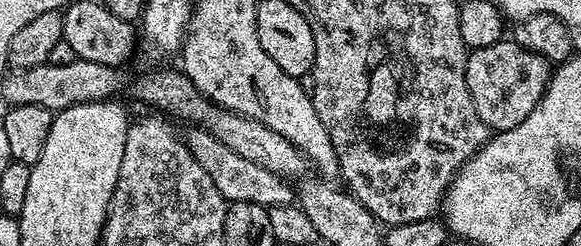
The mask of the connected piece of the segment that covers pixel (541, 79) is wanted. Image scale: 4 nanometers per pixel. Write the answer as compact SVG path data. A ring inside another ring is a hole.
M504 39L489 47L472 49L467 54L467 82L473 107L488 130L502 131L525 123L529 111L537 107L541 95L551 82L552 62L539 53L521 47L514 39Z

